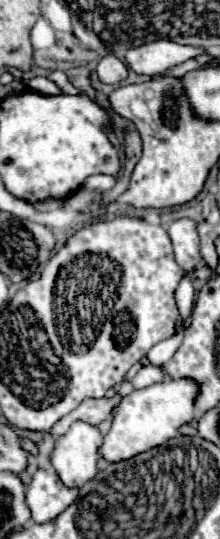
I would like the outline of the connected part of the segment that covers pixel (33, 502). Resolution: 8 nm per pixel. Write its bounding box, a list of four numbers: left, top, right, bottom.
[26,471,78,523]

